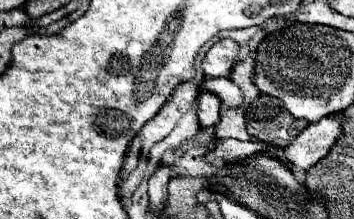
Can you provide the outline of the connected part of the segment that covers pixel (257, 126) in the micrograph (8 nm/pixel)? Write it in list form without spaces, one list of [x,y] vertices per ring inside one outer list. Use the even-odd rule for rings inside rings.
[[[262,94],[246,108],[248,132],[262,142],[286,148],[308,126],[306,120],[292,118],[278,98]]]

